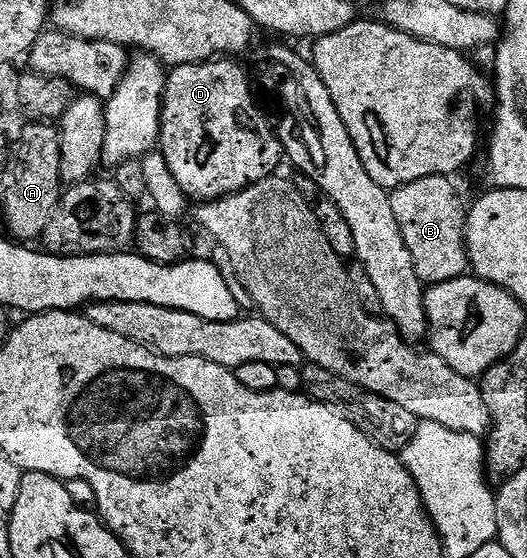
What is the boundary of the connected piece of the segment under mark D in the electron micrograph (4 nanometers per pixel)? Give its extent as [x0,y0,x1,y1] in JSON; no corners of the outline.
[160,56,284,204]

